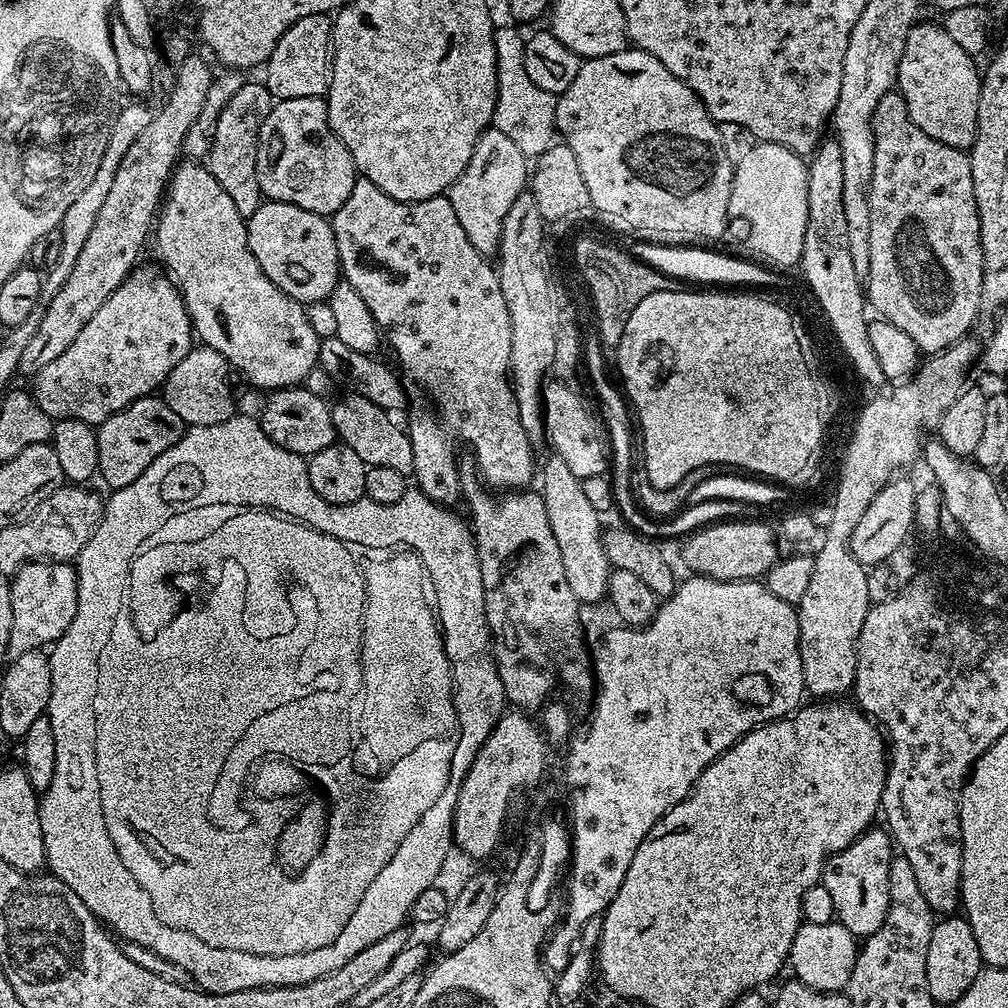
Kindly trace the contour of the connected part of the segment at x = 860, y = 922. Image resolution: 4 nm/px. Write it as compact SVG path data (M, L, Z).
M873 826L841 852L834 852L824 861L822 889L832 903L835 919L850 934L867 938L882 926L890 906L890 862L894 855L892 836L883 827Z

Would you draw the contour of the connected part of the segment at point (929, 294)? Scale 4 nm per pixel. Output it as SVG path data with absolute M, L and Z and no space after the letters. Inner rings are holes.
M891 90L878 102L877 110L873 116L874 136L874 164L873 182L870 186L870 272L866 281L866 300L869 305L877 308L879 315L889 320L898 330L910 334L914 338L916 347L924 354L935 354L957 344L965 339L976 320L976 315L981 315L980 299L982 298L982 242L980 241L980 219L978 206L974 198L974 178L972 177L972 161L969 153L962 148L946 146L918 130L908 113L908 107L899 91Z

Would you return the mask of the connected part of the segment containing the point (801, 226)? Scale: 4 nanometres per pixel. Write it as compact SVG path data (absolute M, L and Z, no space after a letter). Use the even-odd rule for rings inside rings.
M761 142L752 145L753 148L734 164L726 240L737 248L735 249L737 253L760 262L767 262L773 269L781 270L780 268L788 268L791 264L792 267L799 265L802 242L806 238L808 165L800 154L792 152L784 145Z

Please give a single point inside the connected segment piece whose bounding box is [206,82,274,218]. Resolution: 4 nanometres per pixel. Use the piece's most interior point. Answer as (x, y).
(233, 156)

